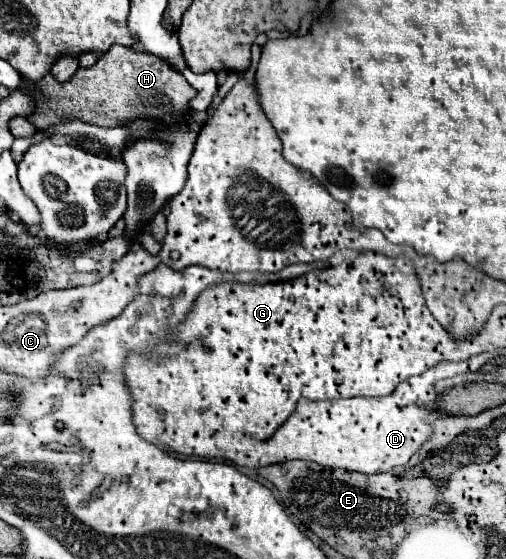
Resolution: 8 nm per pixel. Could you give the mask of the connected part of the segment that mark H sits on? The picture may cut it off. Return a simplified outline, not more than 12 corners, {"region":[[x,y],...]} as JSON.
{"region":[[114,45],[70,81],[18,89],[36,129],[182,121],[196,95],[166,61]]}

